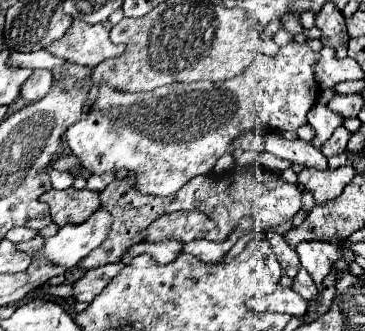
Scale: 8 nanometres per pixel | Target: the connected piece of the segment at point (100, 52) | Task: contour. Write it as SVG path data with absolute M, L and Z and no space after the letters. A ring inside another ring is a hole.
M75 18L65 36L53 42L53 46L45 46L45 50L73 64L95 68L103 60L119 56L125 50L125 44L113 44L109 40L111 28L113 24L109 20L99 24L87 24Z

